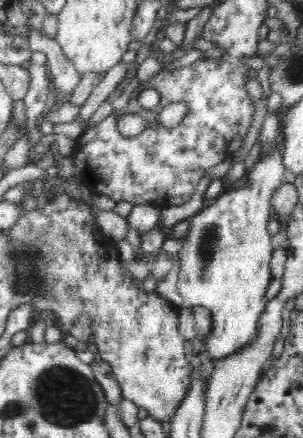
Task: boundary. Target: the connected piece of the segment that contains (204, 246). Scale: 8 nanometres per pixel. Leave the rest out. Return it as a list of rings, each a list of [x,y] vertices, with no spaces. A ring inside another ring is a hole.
[[[276,143],[268,154],[260,155],[260,161],[255,165],[249,175],[248,184],[235,188],[228,192],[220,193],[216,201],[188,219],[188,235],[183,238],[183,246],[178,253],[178,259],[173,261],[173,266],[157,284],[156,292],[169,299],[178,309],[192,309],[204,307],[209,310],[212,318],[211,332],[205,339],[205,348],[208,357],[214,361],[220,361],[225,356],[234,355],[242,349],[246,349],[258,335],[258,321],[269,303],[266,298],[266,289],[272,280],[271,259],[273,247],[272,235],[267,225],[270,219],[271,197],[277,187],[284,183],[286,167],[283,165],[282,145]]]

